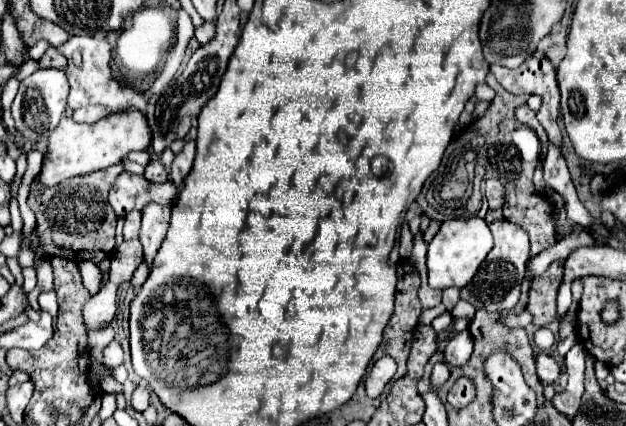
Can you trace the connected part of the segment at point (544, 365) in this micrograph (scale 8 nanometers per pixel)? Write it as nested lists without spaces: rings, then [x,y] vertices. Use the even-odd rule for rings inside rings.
[[[539,352],[537,354],[537,376],[539,376],[539,380],[543,382],[553,382],[553,380],[557,380],[559,378],[559,372],[561,372],[561,368],[559,368],[559,364],[549,356],[549,354],[545,354],[545,352]]]

